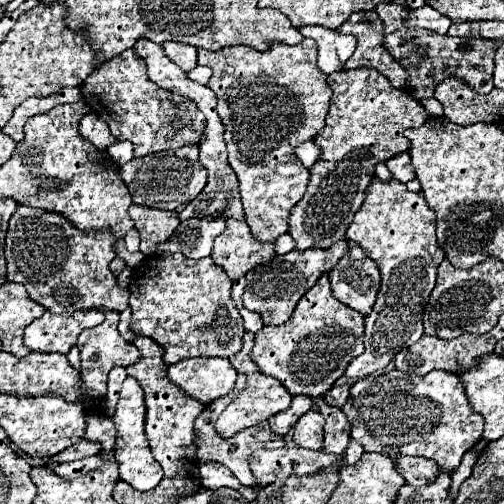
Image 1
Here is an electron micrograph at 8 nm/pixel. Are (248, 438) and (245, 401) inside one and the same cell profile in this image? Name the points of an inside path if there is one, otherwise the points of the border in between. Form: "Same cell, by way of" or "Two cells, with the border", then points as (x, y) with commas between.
Two cells, with the border (221, 437), (223, 439), (230, 439), (237, 435), (238, 432), (243, 431), (243, 429), (257, 425)

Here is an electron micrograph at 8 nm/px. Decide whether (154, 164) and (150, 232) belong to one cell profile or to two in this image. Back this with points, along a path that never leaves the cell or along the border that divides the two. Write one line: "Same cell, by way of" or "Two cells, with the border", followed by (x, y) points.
Two cells, with the border (133, 204), (142, 205), (145, 207), (155, 209), (175, 211), (175, 213), (178, 214)

